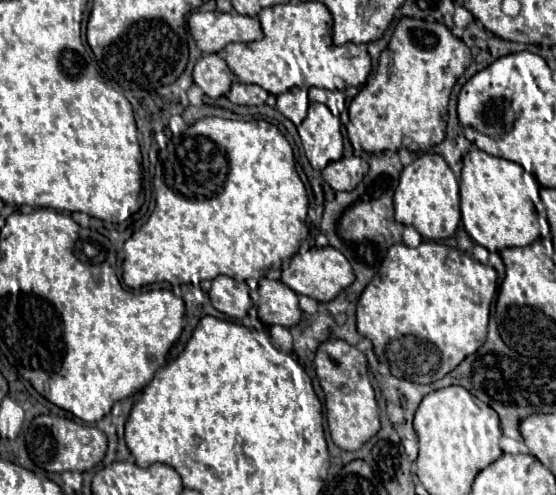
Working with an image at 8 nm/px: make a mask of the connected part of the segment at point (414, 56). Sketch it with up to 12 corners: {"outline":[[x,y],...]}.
{"outline":[[404,16],[348,107],[356,152],[424,152],[470,66],[444,24]]}

